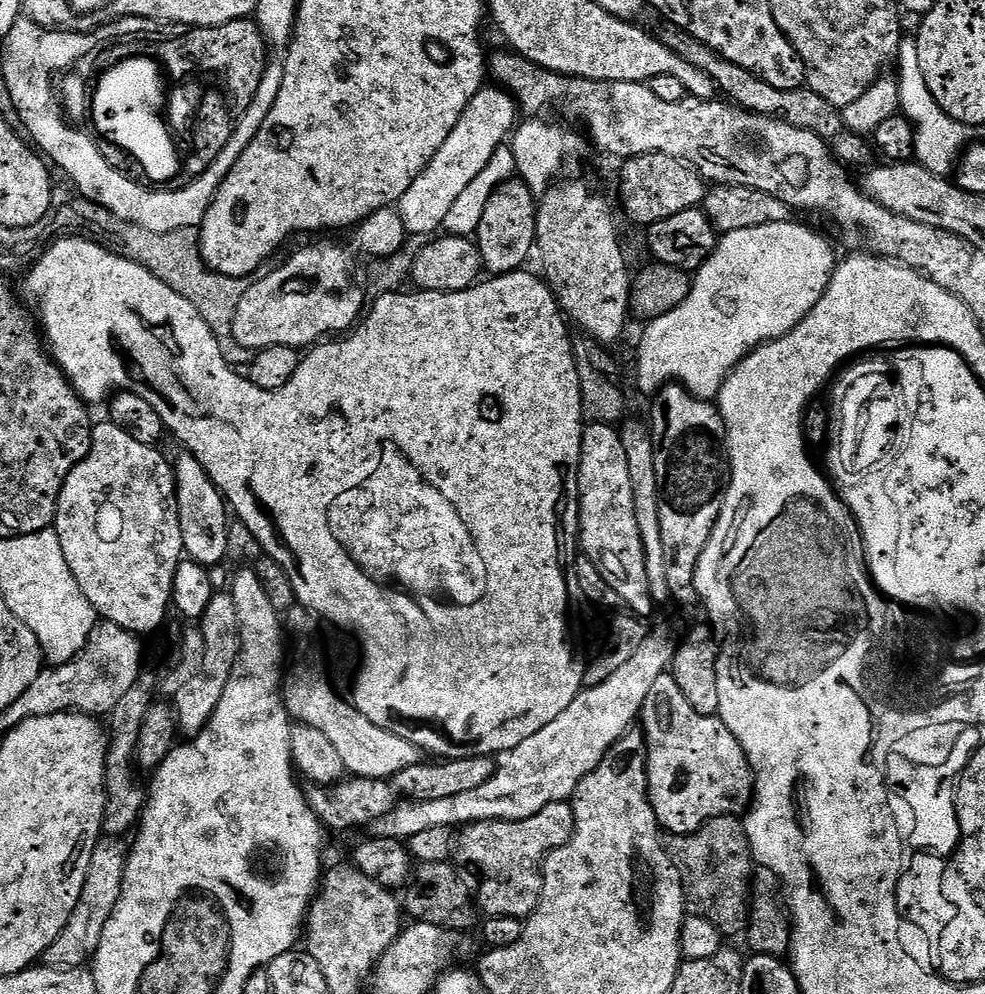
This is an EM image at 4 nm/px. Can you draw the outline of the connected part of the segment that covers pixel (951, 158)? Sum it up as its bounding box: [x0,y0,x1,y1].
[896,36,969,177]

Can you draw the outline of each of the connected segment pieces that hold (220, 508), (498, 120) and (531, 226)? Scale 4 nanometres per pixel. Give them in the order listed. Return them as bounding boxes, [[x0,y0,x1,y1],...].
[[175,454,230,566],[398,86,518,235],[474,178,537,274]]

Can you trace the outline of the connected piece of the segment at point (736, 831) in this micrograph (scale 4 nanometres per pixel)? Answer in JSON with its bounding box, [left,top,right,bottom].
[673,816,754,937]

